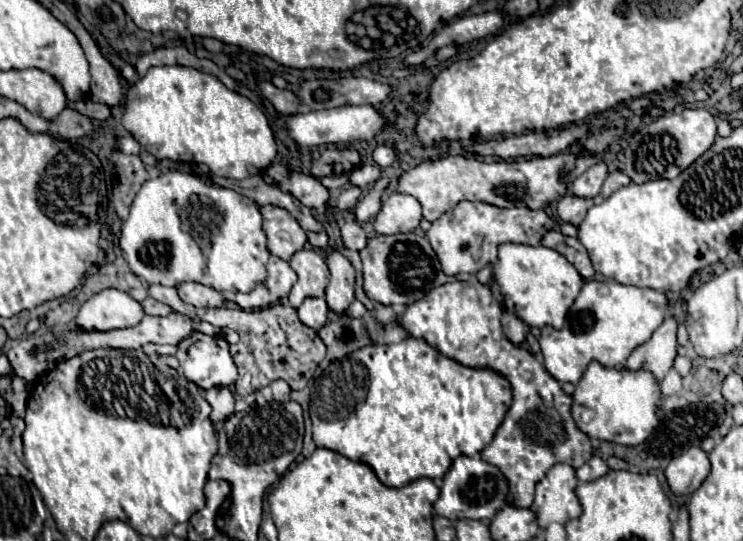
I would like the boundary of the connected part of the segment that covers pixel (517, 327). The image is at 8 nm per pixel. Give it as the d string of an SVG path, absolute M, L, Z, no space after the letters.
M503 309L503 317L501 317L501 325L503 325L503 333L507 335L507 339L515 345L521 345L525 341L525 323L519 321L511 311Z

